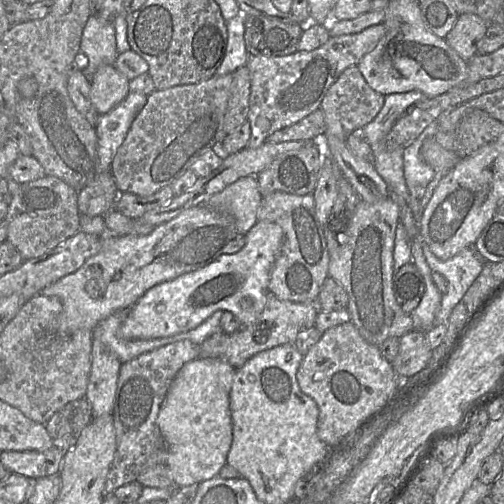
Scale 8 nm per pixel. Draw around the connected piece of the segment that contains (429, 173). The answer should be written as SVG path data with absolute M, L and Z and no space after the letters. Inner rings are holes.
M437 122L430 123L415 139L415 142L411 146L408 145L409 148L403 151L403 171L406 185L410 196L419 200L435 176L435 171L422 159L420 149L426 139L433 137Z

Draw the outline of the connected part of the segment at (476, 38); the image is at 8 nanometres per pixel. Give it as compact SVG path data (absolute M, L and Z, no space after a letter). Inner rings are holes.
M460 14L445 40L461 58L468 61L477 54L478 43L488 27L489 24L476 14Z

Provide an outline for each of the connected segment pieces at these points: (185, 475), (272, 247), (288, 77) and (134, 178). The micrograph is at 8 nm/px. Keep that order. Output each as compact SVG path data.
M196 358L178 371L157 416L166 446L165 466L177 487L190 486L219 474L232 443L230 390L236 369L222 359Z
M257 221L245 234L245 244L234 254L223 254L201 269L188 272L173 280L162 282L151 289L128 310L121 326L121 335L127 340L165 338L187 332L199 326L216 311L232 313L241 328L252 325L261 315L269 292L270 272L283 239L282 228L273 222Z
M383 23L370 26L355 34L330 36L321 47L288 56L249 56L247 68L251 79L249 113L251 135L247 148L258 148L269 135L291 126L320 108L330 86L350 66L357 65L362 57L372 51L385 34Z
M233 74L217 76L187 85L178 85L164 90L155 90L134 119L122 145L111 164L111 173L121 192L150 196L161 188L171 185L182 176L194 161L206 151L218 148L224 138L224 117L230 98Z

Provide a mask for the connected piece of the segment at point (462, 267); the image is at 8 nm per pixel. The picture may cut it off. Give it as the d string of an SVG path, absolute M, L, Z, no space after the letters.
M421 239L421 247L432 273L441 274L447 281L447 290L442 294L441 306L433 326L446 324L452 309L465 295L468 288L481 273L483 263L469 248L464 248L447 260L437 258Z

